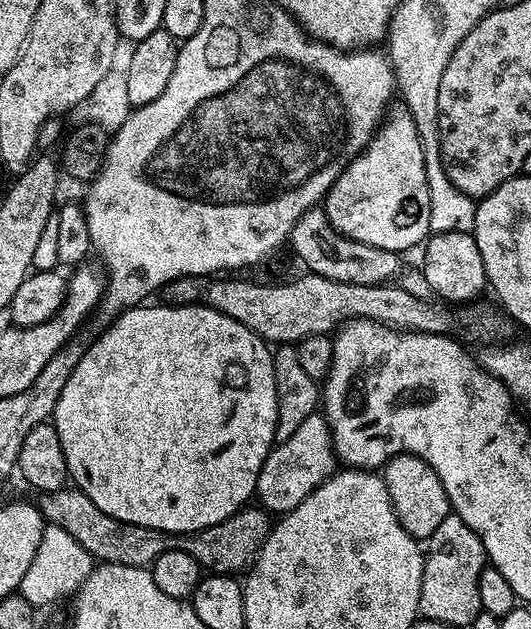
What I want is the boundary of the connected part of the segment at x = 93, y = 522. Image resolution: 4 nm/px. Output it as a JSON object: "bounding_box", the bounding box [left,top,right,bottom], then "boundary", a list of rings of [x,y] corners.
{"bounding_box":[37,487,273,575],"boundary":[[[74,487],[44,493],[37,504],[44,522],[65,527],[65,531],[69,531],[69,535],[73,535],[73,539],[77,539],[77,543],[81,543],[81,547],[85,547],[96,562],[122,565],[124,569],[147,569],[161,555],[165,555],[165,551],[185,551],[185,555],[212,574],[239,575],[239,572],[242,574],[255,564],[273,524],[272,514],[266,509],[244,507],[229,515],[229,519],[213,523],[213,527],[192,533],[166,533],[153,527],[137,527],[137,523],[121,523],[121,519],[105,515],[105,511],[101,511],[89,495]]]}

